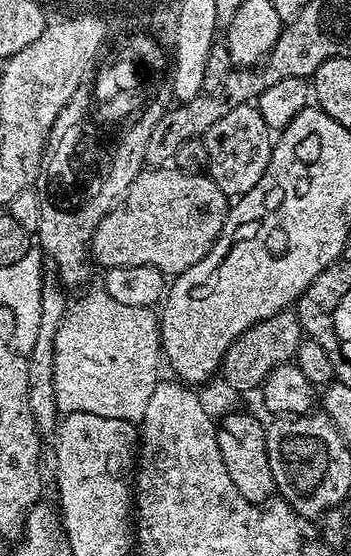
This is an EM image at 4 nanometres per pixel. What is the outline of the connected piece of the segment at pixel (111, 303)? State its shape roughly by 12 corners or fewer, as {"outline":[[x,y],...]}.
{"outline":[[104,291],[55,333],[65,415],[140,423],[159,380],[159,317]]}

